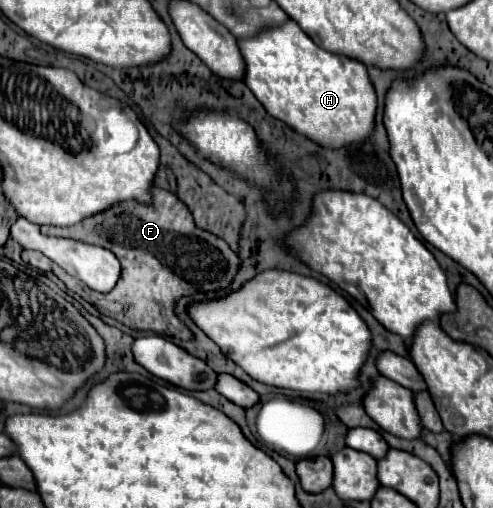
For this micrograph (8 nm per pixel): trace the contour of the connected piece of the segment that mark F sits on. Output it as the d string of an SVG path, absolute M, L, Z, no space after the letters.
M156 187L152 193L154 193L152 207L140 207L140 203L122 203L120 207L112 207L108 215L100 215L100 219L88 219L88 223L80 223L80 227L66 227L66 229L42 227L42 231L46 235L72 237L82 243L106 247L120 259L122 275L118 279L118 285L110 293L96 293L96 291L90 291L88 287L80 287L78 295L86 299L88 303L92 303L100 313L138 331L154 331L168 337L182 339L182 341L192 341L194 339L192 331L182 323L182 319L174 311L176 301L182 297L196 295L196 289L198 293L206 293L206 295L216 295L230 289L236 273L240 271L240 257L230 249L230 245L224 239L204 229L198 229L192 219L192 213L176 195Z

